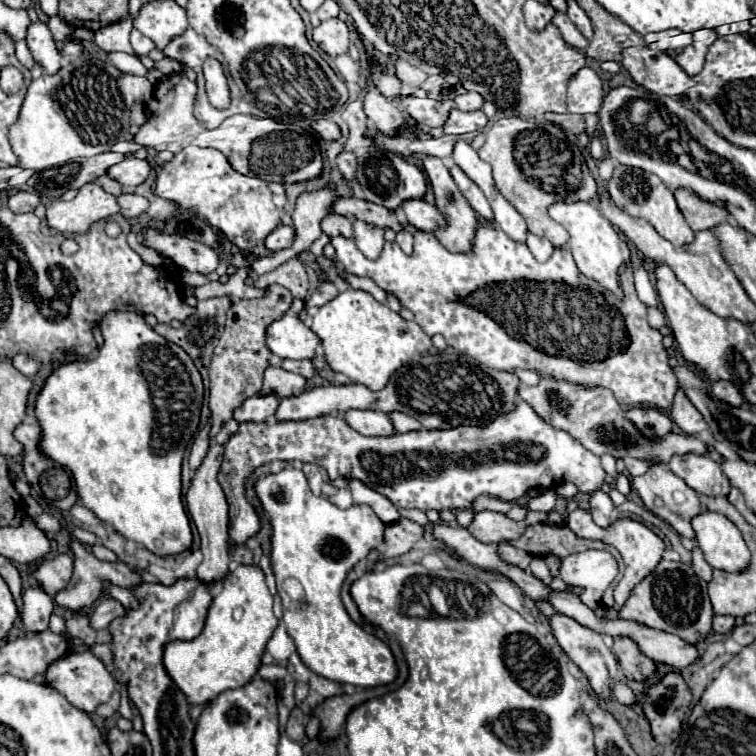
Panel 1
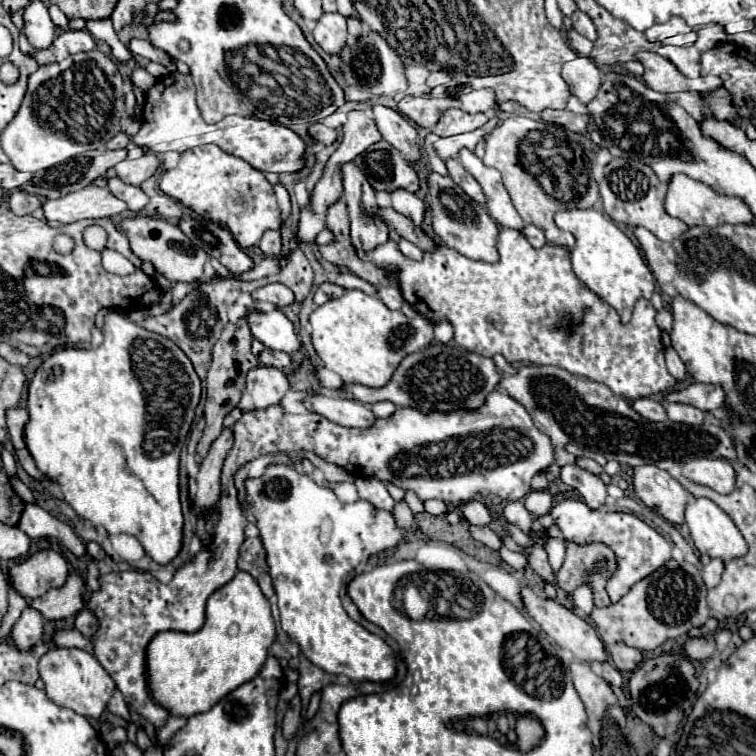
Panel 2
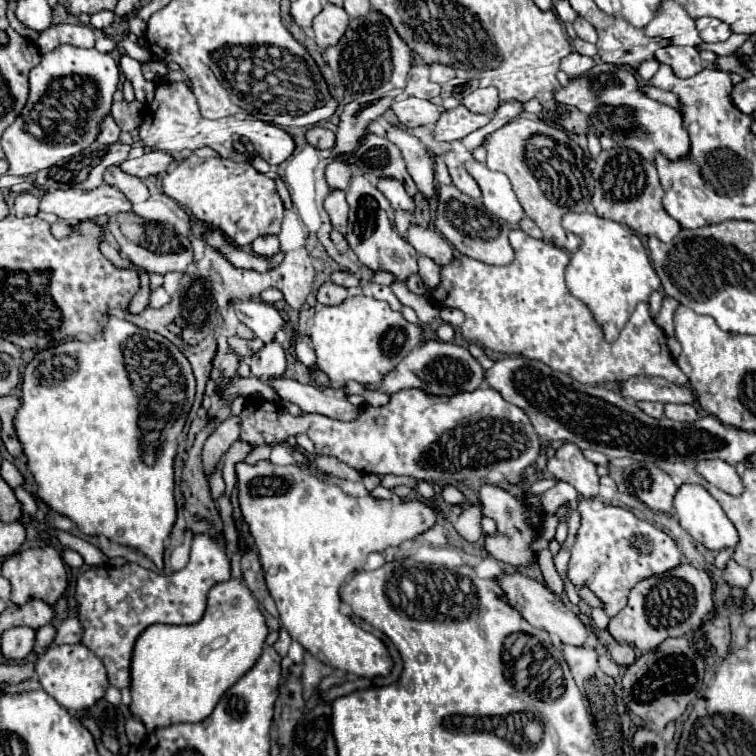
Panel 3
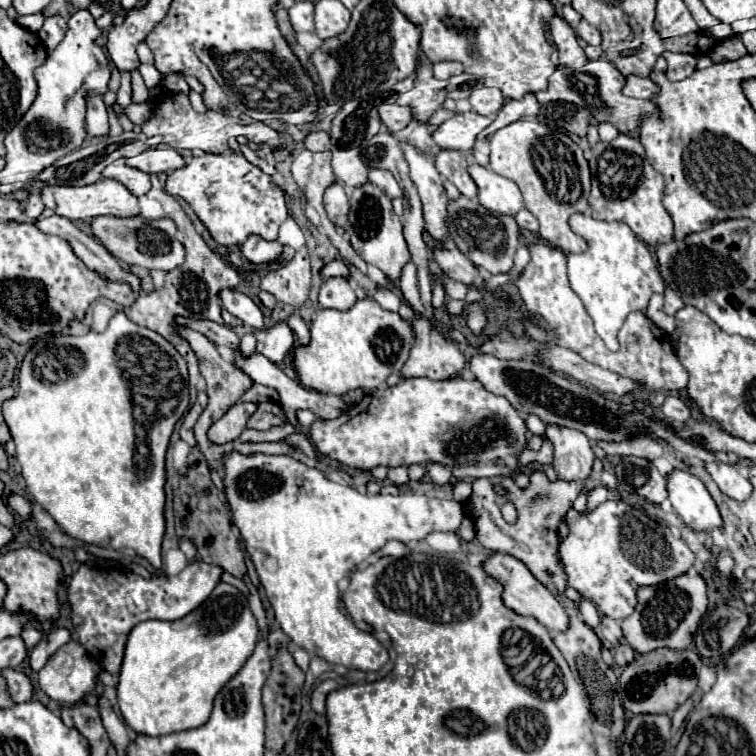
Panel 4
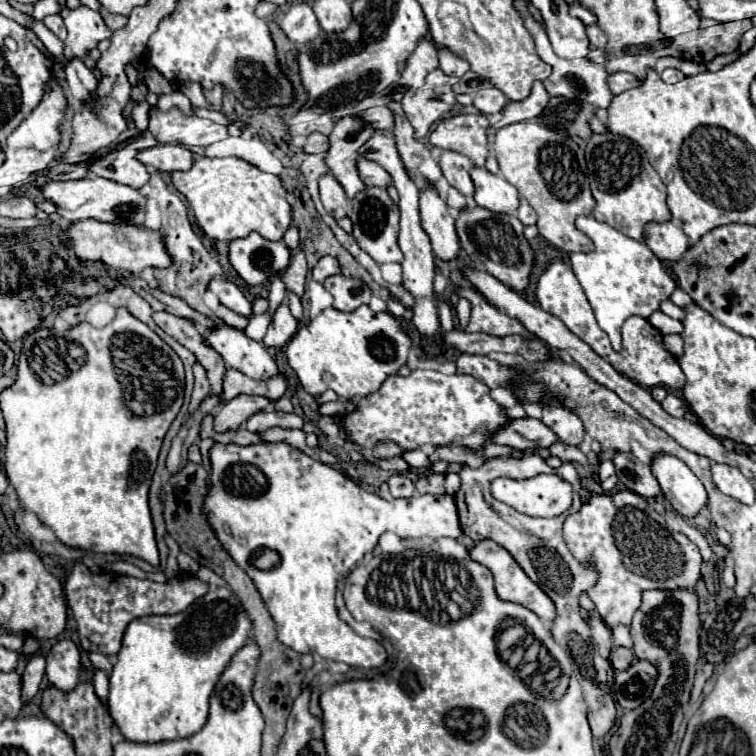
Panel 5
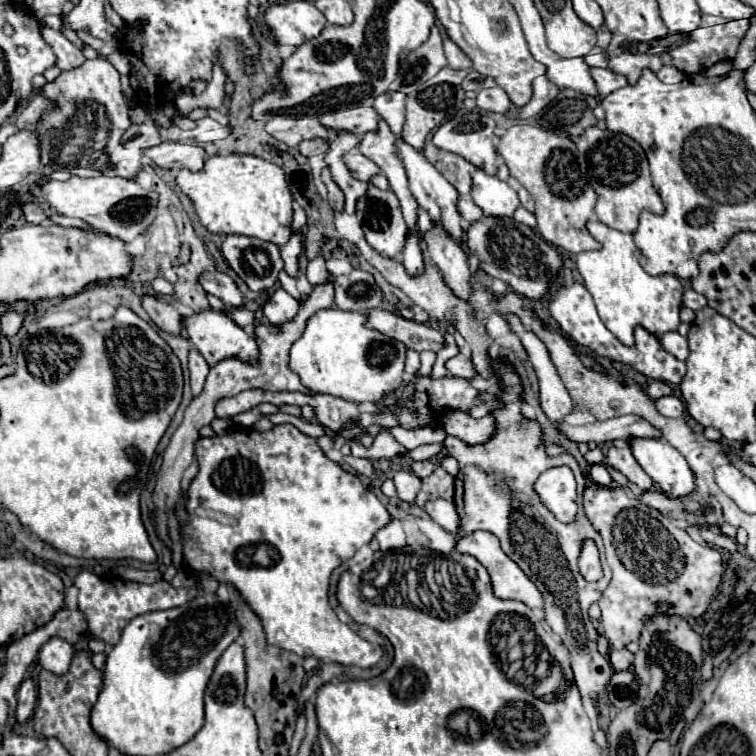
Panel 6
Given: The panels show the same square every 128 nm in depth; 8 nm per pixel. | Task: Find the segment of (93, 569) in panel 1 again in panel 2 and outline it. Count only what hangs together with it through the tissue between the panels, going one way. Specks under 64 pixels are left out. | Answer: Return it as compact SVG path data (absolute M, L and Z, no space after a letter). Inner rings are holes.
M74 570L62 588L48 590L44 596L32 600L30 604L46 620L62 620L76 616L84 608L84 592L86 592L86 580L78 570Z

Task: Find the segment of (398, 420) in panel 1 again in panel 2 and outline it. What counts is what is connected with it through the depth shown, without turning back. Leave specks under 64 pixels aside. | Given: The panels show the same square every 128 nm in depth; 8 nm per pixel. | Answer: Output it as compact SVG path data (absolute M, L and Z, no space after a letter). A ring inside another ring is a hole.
M384 402L384 404L372 404L370 408L372 408L376 418L390 418L396 412L396 406L388 404L388 402Z

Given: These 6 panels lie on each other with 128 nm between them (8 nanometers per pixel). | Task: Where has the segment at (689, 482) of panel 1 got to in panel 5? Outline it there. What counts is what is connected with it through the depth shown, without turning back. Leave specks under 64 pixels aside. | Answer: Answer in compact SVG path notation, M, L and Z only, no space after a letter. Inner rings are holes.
M712 464L712 480L726 496L732 496L742 504L754 502L754 486L738 468L728 464Z

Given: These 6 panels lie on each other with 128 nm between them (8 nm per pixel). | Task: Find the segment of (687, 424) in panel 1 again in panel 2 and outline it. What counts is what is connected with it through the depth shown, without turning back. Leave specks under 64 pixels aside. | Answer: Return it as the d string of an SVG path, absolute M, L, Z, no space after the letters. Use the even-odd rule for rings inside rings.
M670 346L666 348L666 367L669 373L677 379L677 382L682 382L686 377L686 366L680 356L676 354L676 350ZM668 402L664 404L666 414L670 420L680 422L680 424L688 424L688 426L700 426L706 418L706 414L698 408L694 408L692 404L682 404L682 402Z

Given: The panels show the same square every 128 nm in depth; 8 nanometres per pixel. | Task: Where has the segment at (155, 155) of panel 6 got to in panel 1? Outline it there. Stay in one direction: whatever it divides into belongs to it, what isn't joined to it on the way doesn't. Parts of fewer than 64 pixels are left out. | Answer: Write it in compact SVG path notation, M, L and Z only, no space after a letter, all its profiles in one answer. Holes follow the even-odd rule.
M126 156L120 164L114 164L106 172L112 180L120 182L124 188L136 188L142 184L150 174L150 162L138 160L134 156Z

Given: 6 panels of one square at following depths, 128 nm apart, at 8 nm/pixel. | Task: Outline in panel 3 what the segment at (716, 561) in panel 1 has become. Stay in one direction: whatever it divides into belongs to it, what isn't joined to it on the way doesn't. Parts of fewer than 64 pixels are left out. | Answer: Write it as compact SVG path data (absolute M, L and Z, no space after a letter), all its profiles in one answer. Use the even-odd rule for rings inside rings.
M684 484L684 486L680 486L678 494L674 496L674 510L676 510L680 526L696 542L700 542L704 548L716 552L716 550L736 548L738 546L738 532L736 532L734 524L728 520L728 516L720 508L720 504L704 488L700 488L698 484Z

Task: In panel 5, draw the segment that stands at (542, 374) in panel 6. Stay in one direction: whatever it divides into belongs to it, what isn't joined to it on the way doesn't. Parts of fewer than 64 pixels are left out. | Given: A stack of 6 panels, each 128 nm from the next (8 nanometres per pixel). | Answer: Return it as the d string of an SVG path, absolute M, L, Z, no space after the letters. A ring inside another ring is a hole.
M544 408L542 422L558 436L562 444L580 446L584 440L584 426L574 412L568 412L568 408Z

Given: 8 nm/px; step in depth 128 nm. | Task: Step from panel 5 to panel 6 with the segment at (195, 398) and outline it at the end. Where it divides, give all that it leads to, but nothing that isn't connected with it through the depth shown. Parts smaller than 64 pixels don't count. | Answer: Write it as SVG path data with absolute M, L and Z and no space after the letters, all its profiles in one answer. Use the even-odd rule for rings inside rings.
M194 350L190 352L188 358L190 358L190 388L192 388L192 396L198 396L202 392L202 388L204 388L204 382L206 382L206 376L208 376L210 366Z

